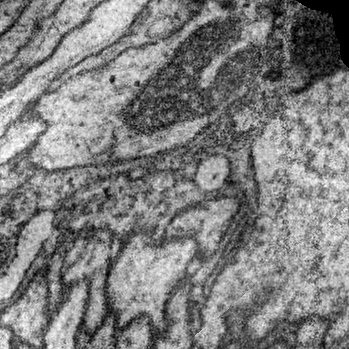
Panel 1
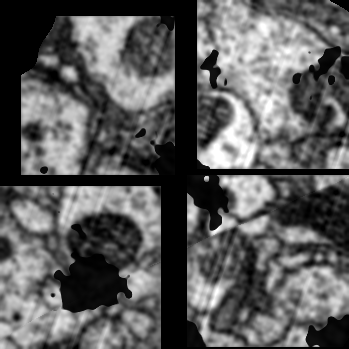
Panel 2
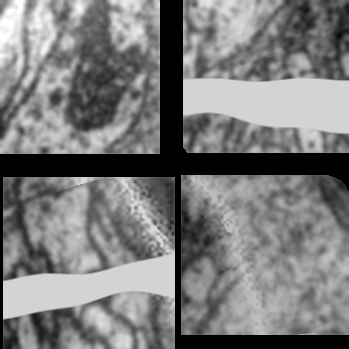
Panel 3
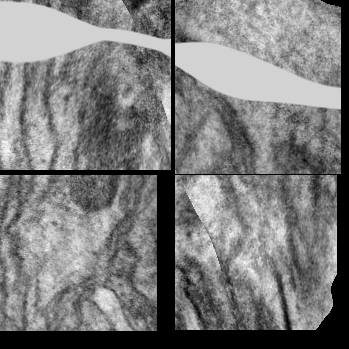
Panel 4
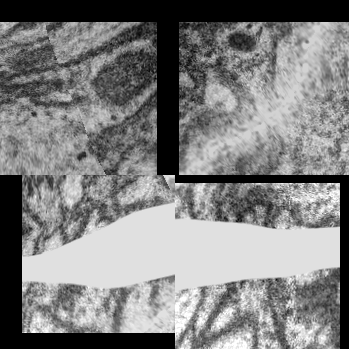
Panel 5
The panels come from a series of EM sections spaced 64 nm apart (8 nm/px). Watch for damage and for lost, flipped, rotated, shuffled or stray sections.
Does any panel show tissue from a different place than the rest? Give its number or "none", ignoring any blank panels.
2

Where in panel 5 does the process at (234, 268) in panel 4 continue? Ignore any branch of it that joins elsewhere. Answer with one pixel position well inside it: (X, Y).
(180, 297)

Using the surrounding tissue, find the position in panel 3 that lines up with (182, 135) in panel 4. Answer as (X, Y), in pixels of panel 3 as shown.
(204, 298)

